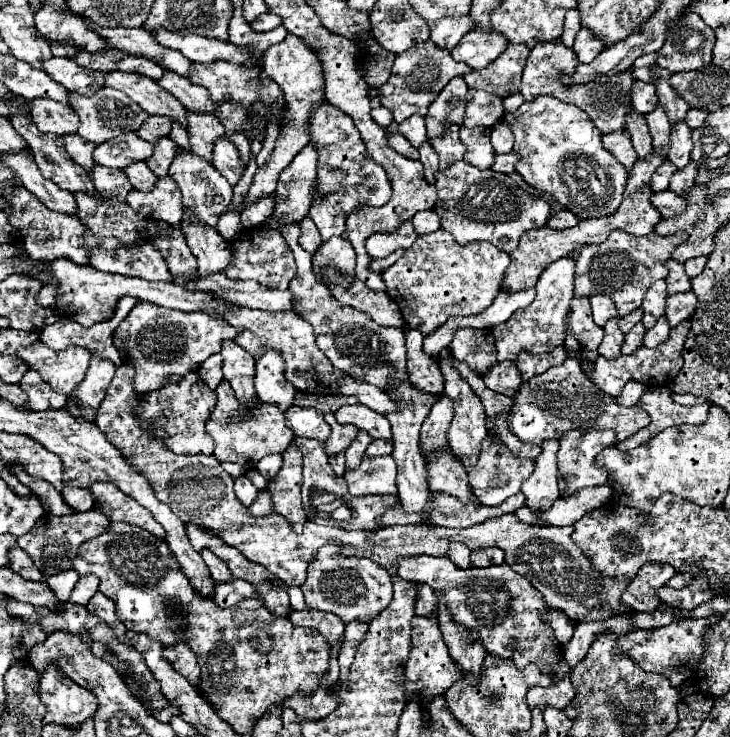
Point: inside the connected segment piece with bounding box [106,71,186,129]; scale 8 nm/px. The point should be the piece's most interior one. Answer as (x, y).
(139, 88)

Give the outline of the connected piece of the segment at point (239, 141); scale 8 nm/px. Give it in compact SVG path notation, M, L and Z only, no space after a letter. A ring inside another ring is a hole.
M232 135L232 137L230 137L230 141L238 147L238 151L240 151L242 159L244 159L244 161L248 161L248 159L250 159L250 141L246 141L242 135Z

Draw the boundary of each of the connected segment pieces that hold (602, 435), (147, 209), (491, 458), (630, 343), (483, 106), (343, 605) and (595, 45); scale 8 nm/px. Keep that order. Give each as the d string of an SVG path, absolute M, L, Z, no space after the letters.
M586 429L586 431L568 431L560 439L560 451L558 451L558 487L562 497L568 497L576 493L582 487L592 485L604 485L608 483L606 471L602 471L594 459L598 457L598 451L616 445L614 431L598 431L598 429Z
M170 175L158 179L156 187L148 193L132 189L128 193L128 205L146 219L162 219L170 225L178 225L182 219L182 193Z
M486 435L484 443L482 443L482 451L478 455L476 465L470 463L470 459L460 459L466 469L470 471L470 487L474 491L474 495L484 503L484 505L500 505L506 497L514 495L520 491L520 485L524 479L530 477L530 473L534 471L534 461L530 459L518 459L514 457L502 443L494 443L494 439L490 439L490 435Z
M642 323L634 325L634 327L632 327L632 331L630 331L630 333L626 333L626 337L624 337L622 353L624 353L624 355L632 355L638 347L642 347L644 333L646 333L646 329L644 329L644 325L642 325Z
M468 91L464 127L492 127L502 119L502 99L486 91Z
M326 543L314 563L308 567L306 583L302 585L306 605L312 609L338 615L344 623L372 621L392 601L392 579L388 571L364 557L346 557L338 551L338 543Z
M582 27L578 31L578 35L576 35L576 41L574 41L574 47L572 49L578 55L578 61L580 63L590 63L604 47L606 45L602 45L602 39L598 41L590 29Z

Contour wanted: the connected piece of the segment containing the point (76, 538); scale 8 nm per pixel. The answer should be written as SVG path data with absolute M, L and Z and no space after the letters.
M90 509L84 513L72 513L68 517L56 517L48 513L42 519L38 519L38 523L26 535L18 537L18 545L30 555L30 559L42 571L42 575L50 577L50 575L56 575L58 571L68 571L72 567L74 555L78 555L78 547L84 541L106 531L108 525L110 525L108 517L98 509Z

